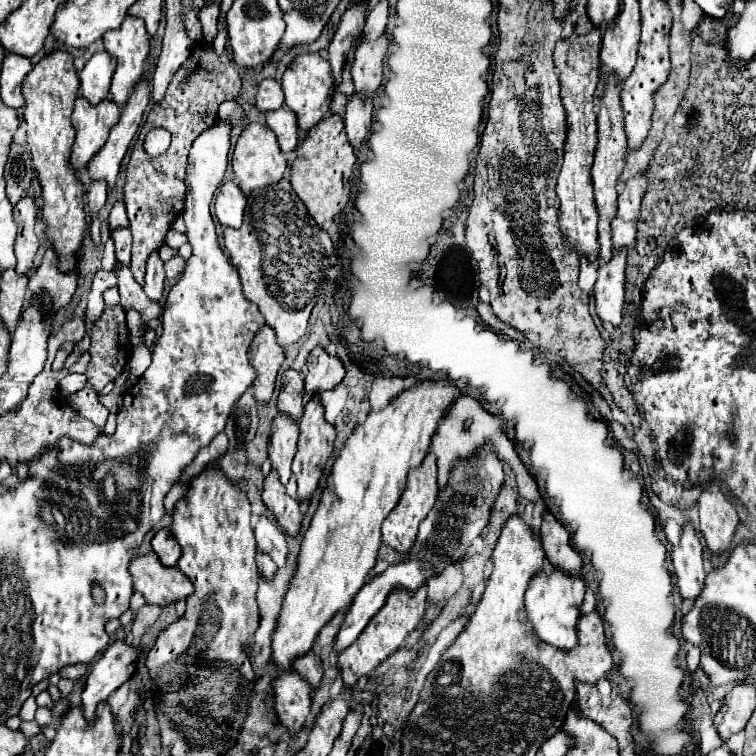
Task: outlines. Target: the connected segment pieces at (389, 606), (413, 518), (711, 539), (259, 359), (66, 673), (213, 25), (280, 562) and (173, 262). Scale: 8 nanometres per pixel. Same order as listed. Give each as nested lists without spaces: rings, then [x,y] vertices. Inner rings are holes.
[[[422,585],[422,589],[414,593],[414,597],[410,597],[410,593],[392,593],[390,601],[386,601],[386,605],[382,607],[382,613],[378,613],[378,617],[374,617],[374,621],[366,625],[366,629],[350,647],[338,653],[338,667],[342,671],[344,685],[352,687],[362,675],[370,673],[388,655],[392,655],[402,645],[402,641],[418,627],[418,623],[422,621],[424,609],[426,609],[426,585]]]
[[[430,451],[424,459],[424,463],[408,473],[406,479],[406,489],[398,501],[398,505],[392,509],[392,513],[384,519],[382,523],[382,541],[392,547],[398,553],[406,553],[410,551],[410,545],[414,543],[414,537],[418,533],[418,525],[420,521],[426,517],[426,513],[432,509],[434,501],[438,497],[438,483],[436,483],[436,457]]]
[[[712,483],[702,491],[698,499],[698,511],[700,533],[704,535],[708,549],[714,555],[722,555],[730,547],[732,535],[738,525],[738,513],[734,503],[730,503],[720,487]]]
[[[264,325],[252,345],[250,345],[250,365],[256,369],[258,377],[254,381],[254,397],[260,403],[270,401],[272,393],[274,393],[274,381],[276,381],[276,373],[284,361],[284,349],[276,343],[276,335],[274,331]]]
[[[70,665],[70,667],[66,667],[66,669],[60,671],[60,677],[78,681],[78,679],[82,679],[86,673],[88,673],[88,665]]]
[[[208,3],[202,11],[200,11],[200,23],[202,23],[202,41],[212,43],[216,39],[218,33],[218,5],[216,3]]]
[[[260,515],[256,523],[256,543],[258,543],[258,549],[268,553],[278,567],[286,565],[286,555],[288,555],[286,537],[274,525],[274,521],[270,521],[264,515]]]
[[[180,255],[172,257],[170,261],[166,261],[166,263],[164,263],[164,271],[166,271],[166,277],[168,277],[168,279],[178,279],[178,277],[182,275],[182,269],[186,267],[184,263],[186,263],[186,261],[184,261]]]

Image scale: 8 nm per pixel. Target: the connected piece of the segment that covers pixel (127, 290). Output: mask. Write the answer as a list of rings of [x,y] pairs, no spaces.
[[[116,263],[114,273],[118,277],[118,291],[120,291],[120,303],[124,309],[135,309],[142,315],[143,333],[149,321],[161,317],[164,307],[154,301],[150,301],[144,291],[132,277],[130,269],[122,263]]]

